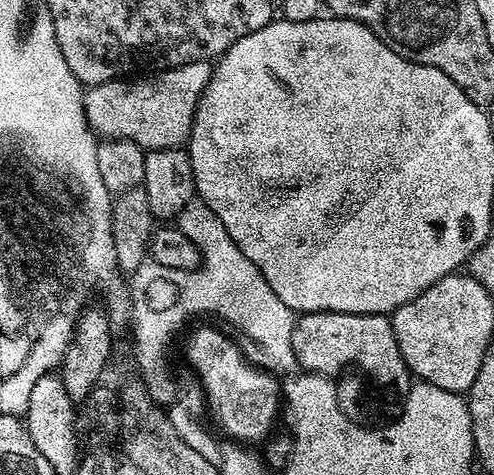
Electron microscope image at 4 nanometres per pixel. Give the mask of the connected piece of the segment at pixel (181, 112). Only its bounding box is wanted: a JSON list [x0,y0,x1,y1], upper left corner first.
[83,61,214,150]

